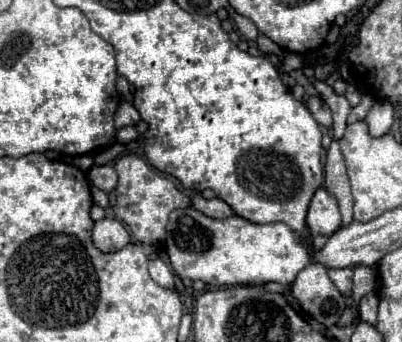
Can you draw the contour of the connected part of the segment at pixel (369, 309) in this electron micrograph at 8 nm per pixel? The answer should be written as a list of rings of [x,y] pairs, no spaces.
[[[369,292],[361,298],[359,302],[359,316],[363,322],[375,324],[377,322],[377,306],[379,306],[379,298],[375,292]]]

